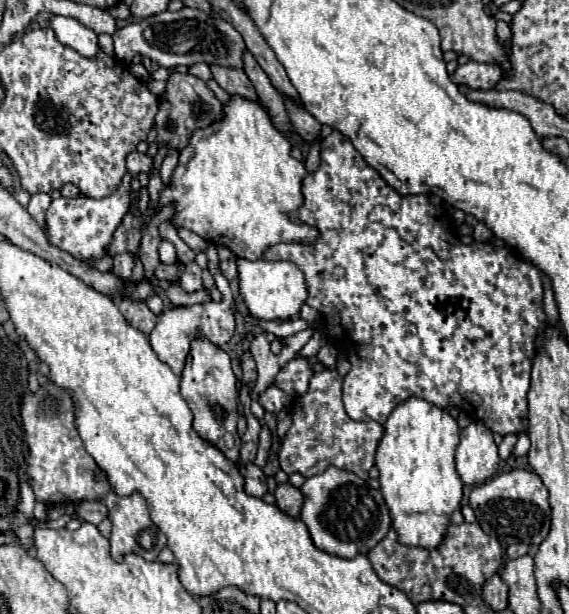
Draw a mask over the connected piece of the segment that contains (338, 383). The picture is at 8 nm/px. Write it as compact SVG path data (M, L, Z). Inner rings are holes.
M322 370L312 376L310 390L300 398L300 406L292 410L292 426L280 442L280 468L286 474L300 472L308 478L322 474L334 464L368 480L368 470L374 466L374 454L382 434L382 424L356 422L346 414L342 404L342 376L336 370Z

